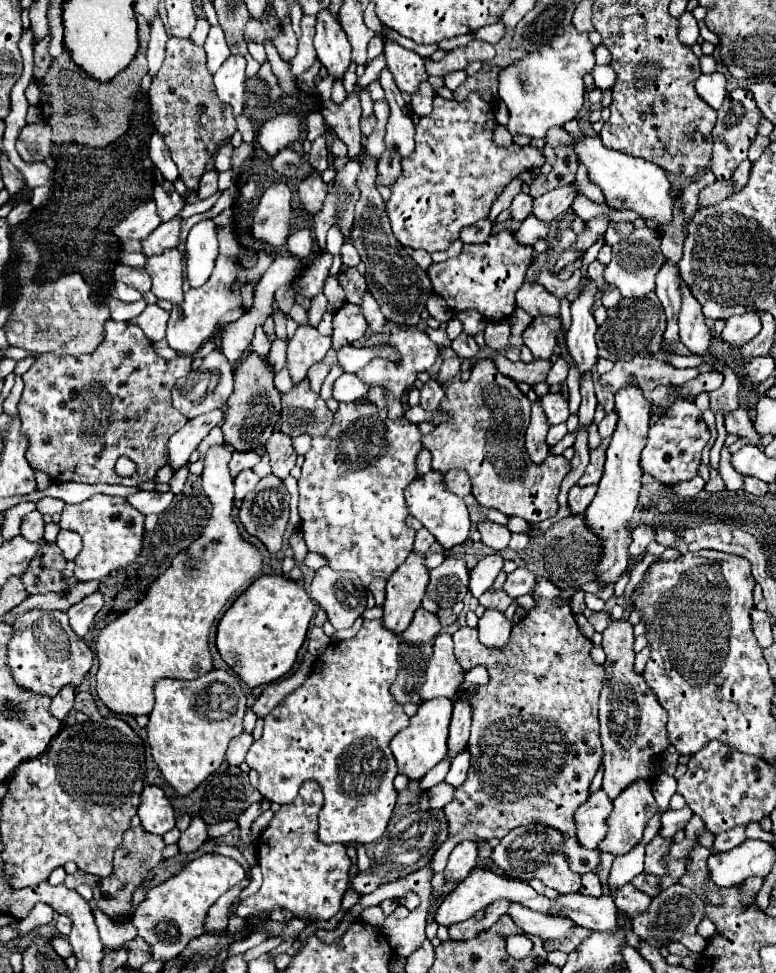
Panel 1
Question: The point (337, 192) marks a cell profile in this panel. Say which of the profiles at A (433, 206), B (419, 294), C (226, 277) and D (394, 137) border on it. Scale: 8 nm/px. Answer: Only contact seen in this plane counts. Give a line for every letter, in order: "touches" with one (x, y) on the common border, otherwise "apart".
A: apart
B: touches (358, 199)
C: apart
D: apart

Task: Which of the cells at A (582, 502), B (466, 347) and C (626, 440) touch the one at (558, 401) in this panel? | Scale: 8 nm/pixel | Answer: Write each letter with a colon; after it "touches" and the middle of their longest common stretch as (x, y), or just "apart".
A: apart
B: apart
C: apart

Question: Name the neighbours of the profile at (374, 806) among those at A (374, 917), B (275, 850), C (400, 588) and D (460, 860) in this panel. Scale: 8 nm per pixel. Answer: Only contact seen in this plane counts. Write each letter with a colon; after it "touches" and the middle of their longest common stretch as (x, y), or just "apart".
A: apart
B: touches (319, 812)
C: touches (388, 629)
D: apart

